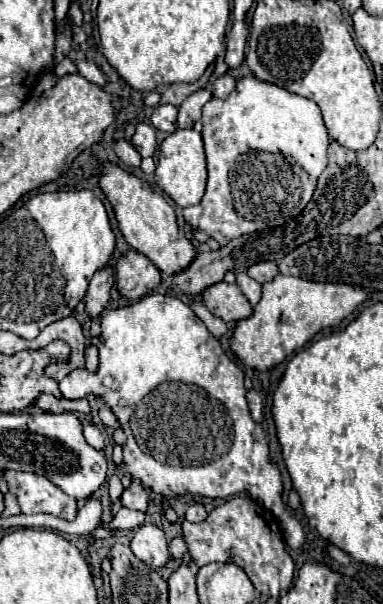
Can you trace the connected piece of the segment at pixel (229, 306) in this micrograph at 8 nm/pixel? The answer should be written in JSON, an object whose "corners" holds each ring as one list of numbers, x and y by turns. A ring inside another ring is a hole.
{"corners":[[225,281,215,283,203,291,203,303,205,307,225,323,237,323,241,319,251,317,253,307,243,297,241,289,237,285,229,285]]}

